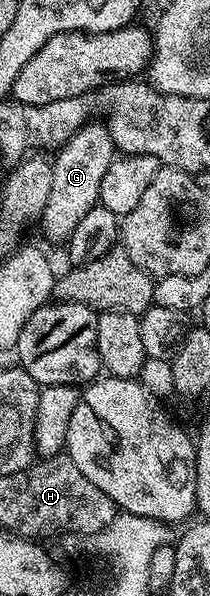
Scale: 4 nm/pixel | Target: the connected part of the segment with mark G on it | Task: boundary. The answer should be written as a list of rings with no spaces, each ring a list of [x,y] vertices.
[[[97,120],[81,126],[62,147],[58,148],[52,160],[51,191],[40,219],[42,232],[50,241],[59,245],[69,241],[70,234],[79,224],[81,217],[97,205],[100,180],[104,178],[109,164],[115,157],[116,151],[110,130],[105,123]]]

